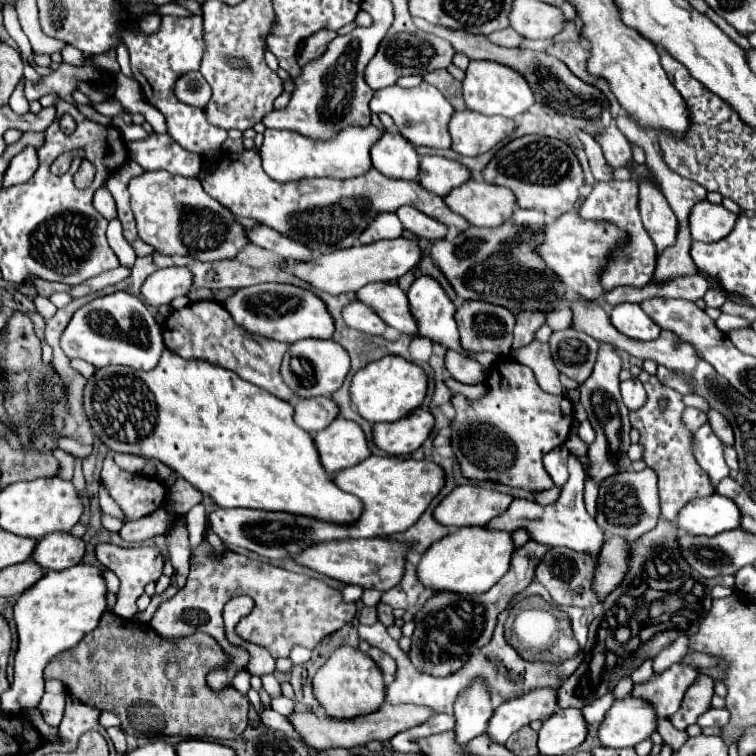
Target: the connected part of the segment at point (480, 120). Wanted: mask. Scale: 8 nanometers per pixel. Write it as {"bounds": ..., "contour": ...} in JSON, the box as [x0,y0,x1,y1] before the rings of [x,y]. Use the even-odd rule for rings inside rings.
{"bounds":[450,110,516,156],"contour":[[[472,110],[456,112],[450,122],[452,150],[462,156],[480,156],[506,140],[516,128],[516,122],[504,116],[486,116]]]}

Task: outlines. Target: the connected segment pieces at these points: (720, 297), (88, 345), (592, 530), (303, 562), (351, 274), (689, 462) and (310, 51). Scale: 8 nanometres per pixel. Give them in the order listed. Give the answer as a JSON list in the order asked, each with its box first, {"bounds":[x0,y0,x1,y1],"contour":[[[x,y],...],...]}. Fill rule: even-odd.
[{"bounds":[698,270,728,308],"contour":[[[698,270],[708,282],[710,282],[710,290],[706,292],[706,296],[704,296],[704,302],[706,302],[706,306],[710,306],[710,308],[720,308],[728,298],[722,294],[722,290],[720,290],[720,284],[714,280],[714,278],[710,278],[710,276],[706,276],[702,270]]]},{"bounds":[62,292,164,370],"contour":[[[116,292],[88,302],[72,316],[62,334],[62,350],[66,356],[86,360],[96,368],[122,364],[134,370],[154,370],[164,348],[162,328],[146,304],[128,292]]]},{"bounds":[488,454,604,560],"contour":[[[576,454],[568,456],[568,472],[570,472],[570,478],[562,486],[560,498],[554,504],[540,506],[532,500],[514,500],[512,506],[504,514],[500,514],[500,518],[494,518],[488,524],[488,528],[512,530],[512,532],[518,528],[526,528],[530,532],[530,538],[536,538],[536,542],[544,542],[548,546],[566,546],[566,548],[572,548],[576,552],[584,552],[584,554],[598,560],[600,550],[604,546],[604,530],[596,524],[596,520],[584,508],[582,496],[584,496],[586,470]]]},{"bounds":[292,538,408,592],"contour":[[[342,538],[342,540],[328,540],[328,542],[316,542],[304,548],[300,554],[296,554],[292,560],[300,566],[306,566],[318,574],[324,574],[328,578],[334,578],[344,584],[356,584],[364,590],[374,588],[380,592],[386,592],[394,588],[400,578],[404,576],[404,560],[408,554],[408,546],[396,540],[356,540],[356,538]]]},{"bounds":[286,238,422,294],"contour":[[[396,238],[396,240],[380,240],[376,244],[368,246],[352,246],[348,250],[336,250],[326,256],[320,256],[314,262],[308,264],[290,264],[286,262],[286,270],[296,274],[298,278],[310,282],[314,288],[320,288],[330,294],[344,294],[344,292],[356,292],[366,284],[372,282],[390,282],[406,272],[410,272],[422,256],[422,248],[418,240],[408,240],[408,238]]]},{"bounds":[630,372,714,522],"contour":[[[640,372],[640,382],[644,384],[648,392],[648,402],[636,410],[630,412],[630,424],[640,430],[640,444],[646,448],[644,462],[656,472],[658,476],[658,492],[660,492],[660,512],[666,520],[676,522],[678,512],[696,498],[714,494],[714,486],[710,482],[710,476],[698,466],[698,462],[692,458],[692,432],[684,430],[682,424],[682,412],[684,402],[682,396],[660,384],[660,380],[654,374]],[[666,396],[666,408],[660,408],[658,402]]]},{"bounds":[298,30,338,66],"contour":[[[320,30],[320,32],[312,34],[312,36],[304,42],[302,52],[300,52],[300,56],[298,56],[300,66],[306,66],[308,62],[312,62],[312,60],[320,58],[320,56],[326,52],[328,42],[330,42],[330,40],[334,40],[336,36],[338,36],[338,34],[336,34],[334,30]]]}]

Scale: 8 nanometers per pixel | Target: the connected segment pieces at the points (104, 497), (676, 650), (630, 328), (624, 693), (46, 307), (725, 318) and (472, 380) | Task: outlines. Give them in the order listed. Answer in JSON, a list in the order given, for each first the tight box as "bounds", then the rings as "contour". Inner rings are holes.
[{"bounds":[98,484,124,520],"contour":[[[100,484],[98,498],[100,498],[100,508],[102,508],[106,514],[110,514],[110,516],[116,516],[116,518],[124,520],[124,518],[122,518],[122,510],[118,510],[118,504],[110,498],[110,494],[108,494],[108,490],[104,488],[104,484]]]},{"bounds":[652,636,688,674],"contour":[[[682,636],[682,638],[678,638],[672,646],[664,648],[664,650],[662,650],[654,660],[652,660],[654,674],[660,674],[660,672],[668,670],[672,664],[680,662],[680,660],[682,660],[682,656],[684,656],[686,652],[688,652],[688,638],[686,638],[686,636]]]},{"bounds":[612,304,662,340],"contour":[[[620,304],[612,308],[612,324],[618,332],[636,340],[656,340],[662,328],[648,318],[638,304]]]},{"bounds":[612,678,632,700],"contour":[[[622,678],[622,680],[618,682],[618,686],[616,686],[612,692],[614,692],[614,698],[616,698],[616,700],[628,698],[630,692],[632,692],[632,680],[630,680],[630,678]]]},{"bounds":[34,296,56,320],"contour":[[[38,296],[36,300],[34,300],[34,304],[36,304],[36,308],[38,308],[38,312],[44,316],[44,320],[48,320],[48,318],[52,318],[54,314],[56,314],[56,306],[48,300],[48,298],[42,298],[42,296]]]},{"bounds":[716,314,750,334],"contour":[[[722,314],[722,316],[716,320],[716,326],[718,326],[724,334],[728,334],[728,332],[730,332],[730,330],[734,330],[734,328],[748,328],[750,324],[748,324],[744,318],[740,318],[740,316]]]},{"bounds":[446,350,488,384],"contour":[[[448,350],[446,354],[446,370],[450,376],[462,384],[480,384],[488,378],[488,368],[478,364],[476,360],[470,360],[456,350]]]}]

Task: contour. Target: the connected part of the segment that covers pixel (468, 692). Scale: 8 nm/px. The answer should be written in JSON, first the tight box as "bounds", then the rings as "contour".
{"bounds":[454,678,494,744],"contour":[[[476,678],[470,686],[466,686],[454,702],[456,716],[456,736],[458,742],[464,744],[478,734],[482,734],[488,726],[488,720],[494,714],[490,692],[482,678]]]}

